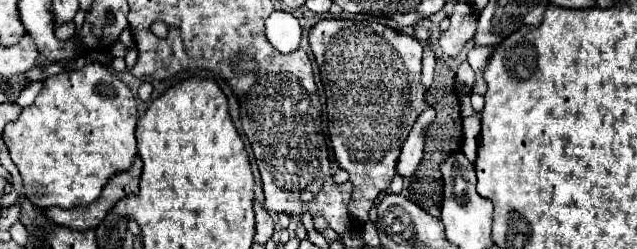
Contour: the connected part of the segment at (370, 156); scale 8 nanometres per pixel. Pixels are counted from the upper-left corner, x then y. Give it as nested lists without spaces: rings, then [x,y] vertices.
[[[322,19],[318,21],[308,35],[312,53],[322,73],[322,85],[326,91],[326,109],[328,109],[328,131],[332,139],[334,157],[342,169],[348,171],[350,181],[354,183],[354,193],[350,199],[350,215],[354,223],[366,223],[372,201],[380,191],[390,187],[392,177],[396,175],[396,161],[400,147],[404,145],[416,117],[428,107],[424,93],[426,89],[420,83],[422,67],[422,43],[412,37],[394,31],[392,27],[380,23],[362,23],[350,19]]]

